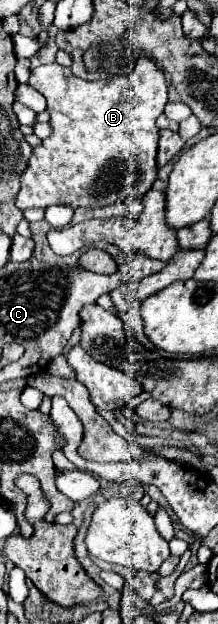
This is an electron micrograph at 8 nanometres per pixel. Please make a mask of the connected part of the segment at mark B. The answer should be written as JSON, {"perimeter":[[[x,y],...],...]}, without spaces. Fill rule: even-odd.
{"perimeter":[[[140,57],[128,75],[116,75],[106,81],[84,81],[76,77],[68,67],[58,63],[40,65],[32,69],[28,83],[40,91],[48,101],[50,127],[52,133],[46,137],[30,155],[28,169],[20,177],[20,193],[16,197],[18,209],[30,207],[50,207],[50,205],[70,205],[76,207],[104,207],[126,197],[136,199],[150,191],[156,181],[156,151],[158,151],[158,127],[156,119],[168,103],[166,79],[160,69]]]}

